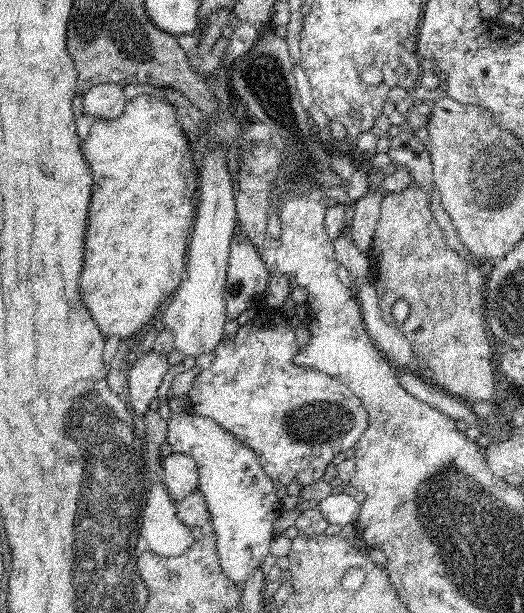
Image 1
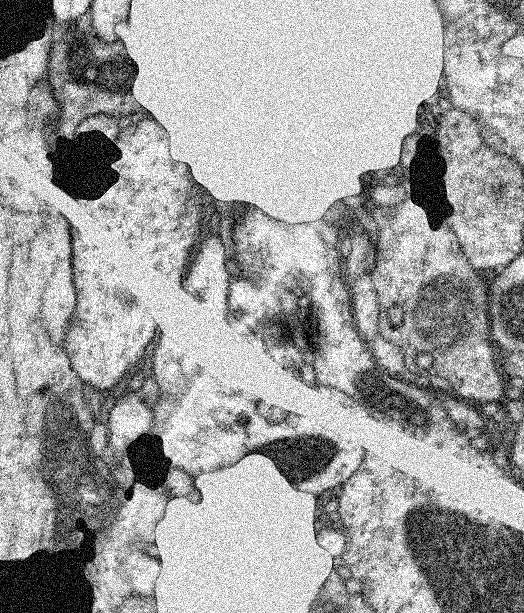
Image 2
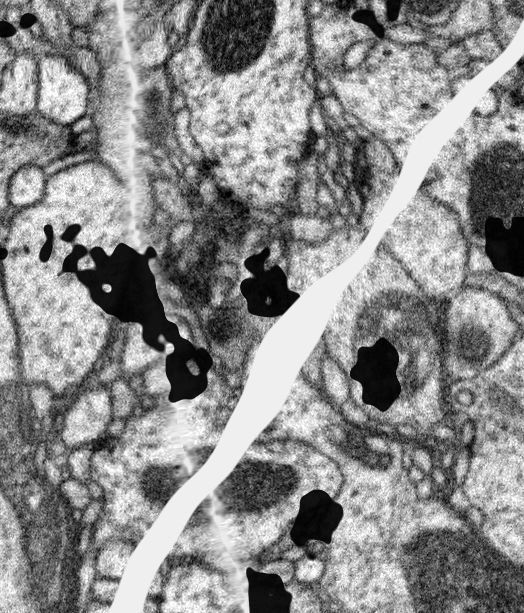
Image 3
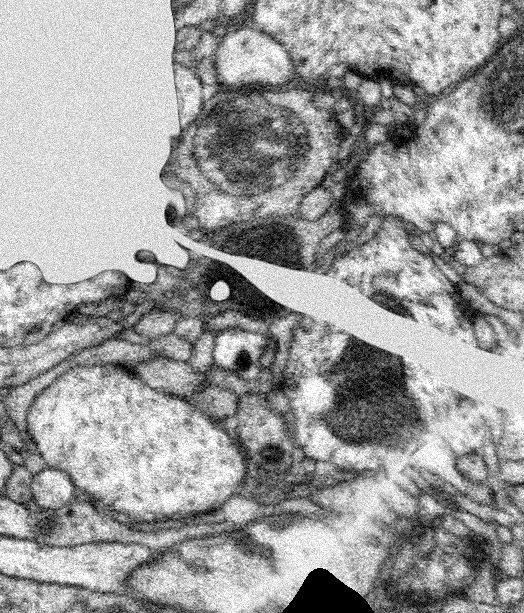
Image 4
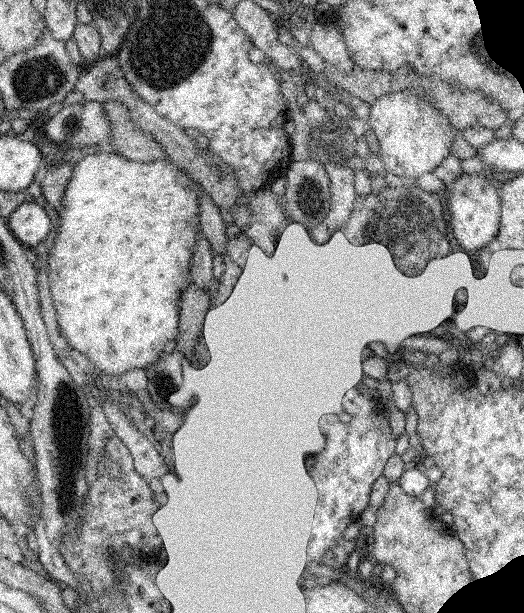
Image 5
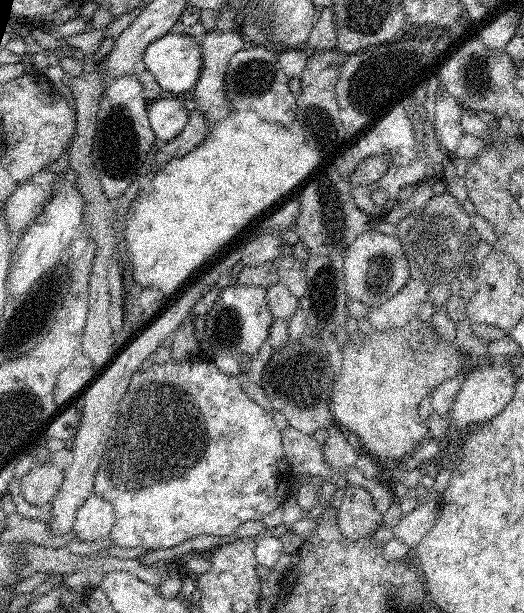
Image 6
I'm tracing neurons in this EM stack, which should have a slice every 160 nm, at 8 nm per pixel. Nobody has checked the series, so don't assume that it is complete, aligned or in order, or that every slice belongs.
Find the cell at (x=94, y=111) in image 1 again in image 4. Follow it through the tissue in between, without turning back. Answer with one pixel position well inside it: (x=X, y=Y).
(x=53, y=488)

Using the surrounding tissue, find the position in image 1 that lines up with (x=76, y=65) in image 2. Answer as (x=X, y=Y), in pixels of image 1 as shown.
(x=84, y=39)

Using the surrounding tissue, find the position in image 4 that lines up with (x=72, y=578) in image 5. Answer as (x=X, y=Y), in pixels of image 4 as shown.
(x=398, y=608)

